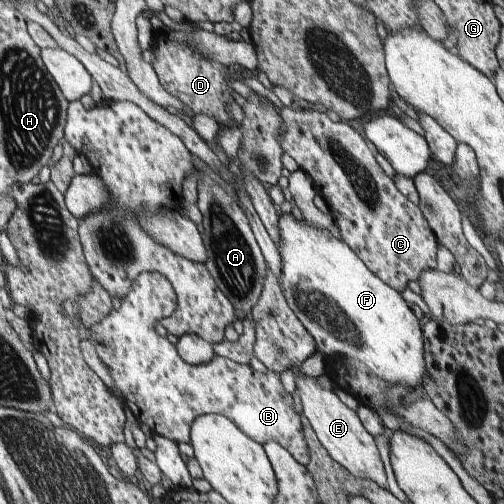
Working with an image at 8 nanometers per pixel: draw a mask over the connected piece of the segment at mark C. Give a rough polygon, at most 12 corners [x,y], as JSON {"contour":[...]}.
{"contour":[[274,108],[340,238],[401,293],[437,236],[352,126]]}

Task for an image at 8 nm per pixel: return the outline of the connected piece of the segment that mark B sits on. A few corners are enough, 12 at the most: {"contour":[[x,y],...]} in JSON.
{"contour":[[142,273],[89,328],[138,423],[179,444],[224,415],[311,454],[280,371],[192,365],[156,333],[177,300]]}

